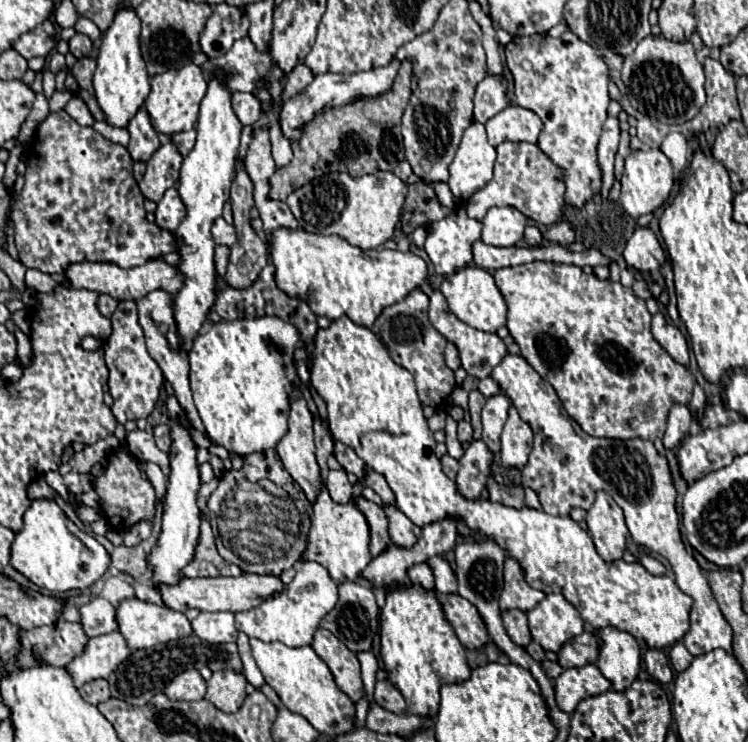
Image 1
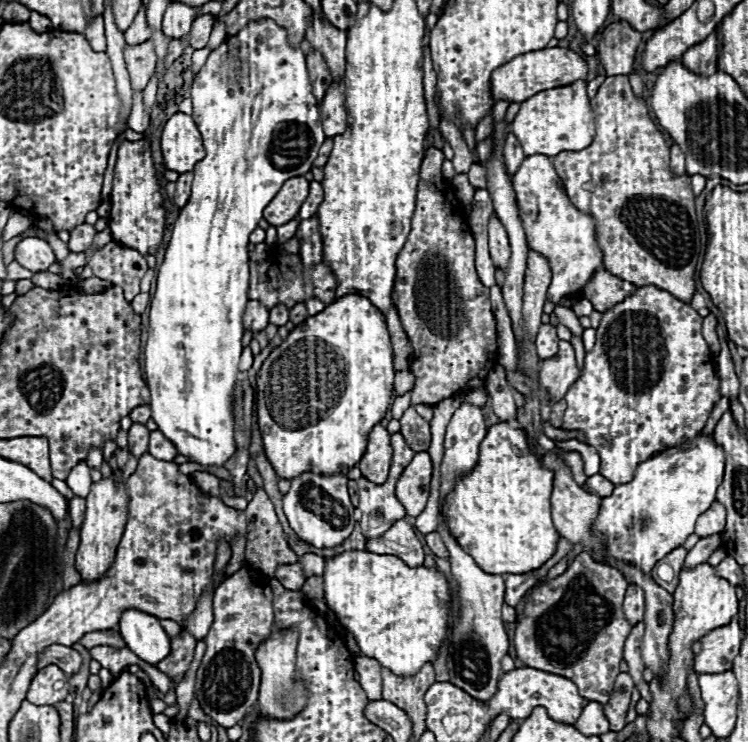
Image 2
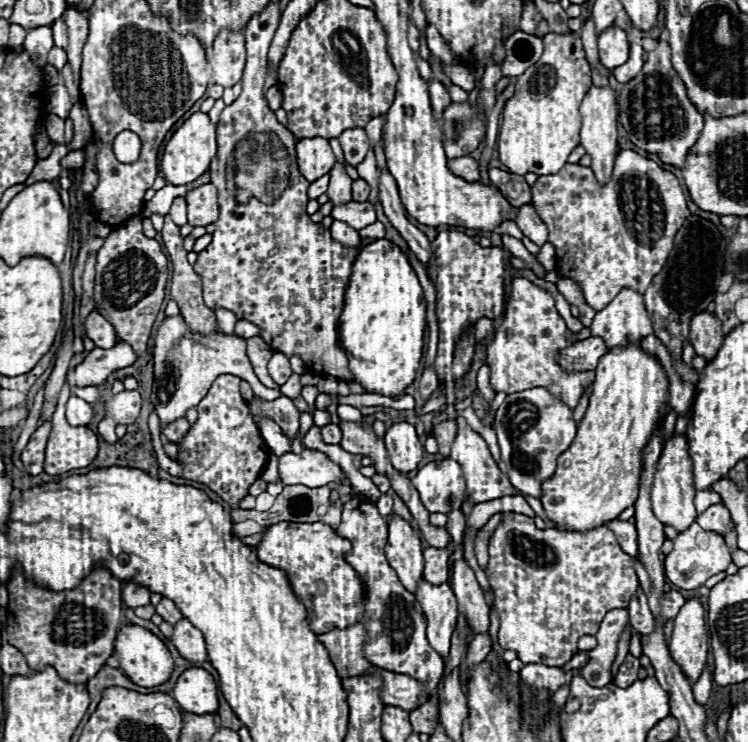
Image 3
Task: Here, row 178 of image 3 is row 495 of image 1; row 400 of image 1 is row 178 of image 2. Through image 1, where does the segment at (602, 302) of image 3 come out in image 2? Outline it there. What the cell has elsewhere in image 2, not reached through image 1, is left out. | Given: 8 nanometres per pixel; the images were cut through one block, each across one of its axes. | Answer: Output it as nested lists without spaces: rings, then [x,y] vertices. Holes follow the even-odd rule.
[[[544,154],[528,156],[518,172],[512,176],[512,186],[516,192],[520,218],[526,230],[528,246],[534,252],[542,254],[550,268],[552,268],[552,284],[548,288],[548,300],[558,304],[562,298],[574,296],[582,298],[584,286],[590,282],[596,270],[604,268],[604,254],[598,246],[596,236],[596,220],[588,214],[578,210],[566,196],[560,176],[552,160]]]

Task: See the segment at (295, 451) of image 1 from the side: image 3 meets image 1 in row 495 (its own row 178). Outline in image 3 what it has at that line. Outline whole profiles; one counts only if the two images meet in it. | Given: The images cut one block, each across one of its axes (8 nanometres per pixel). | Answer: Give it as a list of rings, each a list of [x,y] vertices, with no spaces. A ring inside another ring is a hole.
[[[302,138],[296,144],[296,160],[300,172],[308,182],[314,182],[320,176],[328,174],[336,162],[326,138]]]

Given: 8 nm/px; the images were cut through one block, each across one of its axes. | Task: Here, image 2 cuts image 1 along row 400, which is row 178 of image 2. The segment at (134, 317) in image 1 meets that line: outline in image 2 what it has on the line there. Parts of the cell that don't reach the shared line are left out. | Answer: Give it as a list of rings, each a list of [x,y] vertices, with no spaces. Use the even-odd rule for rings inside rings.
[[[123,139],[118,148],[118,160],[114,168],[112,212],[108,220],[114,240],[138,250],[140,254],[156,254],[164,236],[164,226],[166,226],[162,204],[164,200],[158,192],[158,180],[156,180],[150,144],[146,140],[130,142]]]

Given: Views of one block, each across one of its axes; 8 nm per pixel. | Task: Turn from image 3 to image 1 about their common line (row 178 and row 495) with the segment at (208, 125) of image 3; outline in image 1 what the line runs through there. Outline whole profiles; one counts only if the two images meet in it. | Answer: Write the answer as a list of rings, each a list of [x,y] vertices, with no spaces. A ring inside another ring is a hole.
[[[178,422],[172,424],[172,450],[174,450],[174,456],[170,460],[172,472],[170,472],[168,492],[166,492],[168,510],[162,516],[160,538],[148,558],[148,562],[152,564],[152,582],[154,584],[176,584],[178,582],[180,570],[194,556],[194,548],[198,544],[198,532],[200,532],[200,510],[198,510],[198,502],[196,502],[200,474],[198,474],[198,464],[196,464],[196,446],[192,442],[192,436]]]

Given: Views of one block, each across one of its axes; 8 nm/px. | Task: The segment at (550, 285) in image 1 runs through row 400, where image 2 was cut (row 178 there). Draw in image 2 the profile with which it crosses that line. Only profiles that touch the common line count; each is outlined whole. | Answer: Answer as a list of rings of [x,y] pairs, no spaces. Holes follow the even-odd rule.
[[[608,76],[604,80],[604,84],[600,86],[598,94],[590,100],[592,104],[592,110],[594,110],[594,118],[596,118],[596,136],[594,136],[594,142],[584,148],[584,150],[578,150],[578,152],[560,152],[558,156],[554,156],[554,168],[558,172],[558,176],[562,178],[564,182],[564,188],[566,188],[566,194],[570,198],[570,202],[576,206],[576,208],[582,208],[584,212],[590,212],[596,220],[596,226],[598,226],[598,244],[604,252],[604,266],[610,274],[622,278],[622,280],[628,280],[636,286],[656,286],[658,290],[666,290],[670,292],[672,296],[678,296],[678,300],[682,302],[690,302],[694,292],[696,292],[696,282],[694,282],[694,272],[696,272],[696,264],[698,264],[698,254],[700,254],[700,234],[698,234],[698,222],[696,222],[696,210],[694,210],[694,194],[692,194],[692,188],[690,188],[690,176],[674,176],[670,174],[668,170],[668,162],[670,162],[670,148],[666,146],[666,140],[662,136],[662,132],[656,130],[656,124],[654,120],[650,118],[650,110],[644,102],[644,98],[636,98],[632,88],[630,88],[630,82],[628,82],[628,76]]]

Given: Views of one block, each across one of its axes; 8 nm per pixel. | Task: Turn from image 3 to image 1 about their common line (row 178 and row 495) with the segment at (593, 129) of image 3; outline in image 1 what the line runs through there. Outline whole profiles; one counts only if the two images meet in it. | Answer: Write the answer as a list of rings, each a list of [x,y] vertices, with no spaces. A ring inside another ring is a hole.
[[[606,492],[596,494],[596,502],[588,510],[586,524],[598,554],[606,562],[620,560],[626,550],[628,528],[624,524],[622,508],[612,500],[610,494]]]

